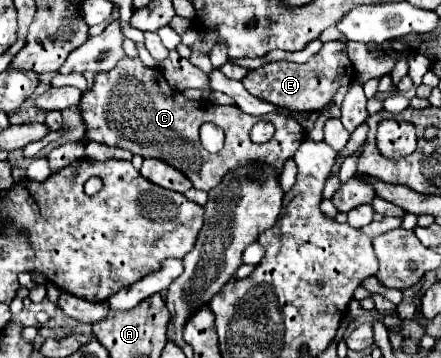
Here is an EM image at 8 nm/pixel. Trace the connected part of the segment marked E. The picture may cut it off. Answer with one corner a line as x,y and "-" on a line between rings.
326,42
322,50
312,56
306,64
294,62
270,62
258,70
252,70
244,80
244,88
258,100
270,102
274,106
298,110
298,112
316,112
328,106
340,86
350,84
354,78
352,62
344,50
342,42

